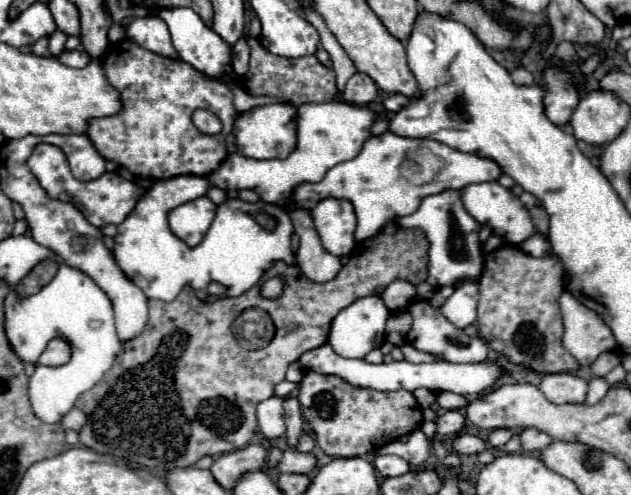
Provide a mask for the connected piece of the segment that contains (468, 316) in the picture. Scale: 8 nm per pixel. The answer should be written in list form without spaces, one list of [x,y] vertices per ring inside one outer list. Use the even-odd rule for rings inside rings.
[[[464,283],[460,285],[440,307],[442,315],[454,323],[454,327],[464,329],[476,321],[476,307],[478,307],[478,285]]]

